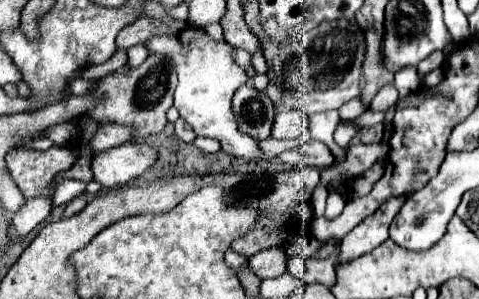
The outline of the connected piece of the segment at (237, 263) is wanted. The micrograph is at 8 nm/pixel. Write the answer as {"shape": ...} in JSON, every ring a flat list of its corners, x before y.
{"shape":[[227,250,227,254,225,254,225,262,227,262,227,266,231,266,237,274,241,274,243,266,247,264,247,260,241,258,241,254,235,254,233,250]]}

